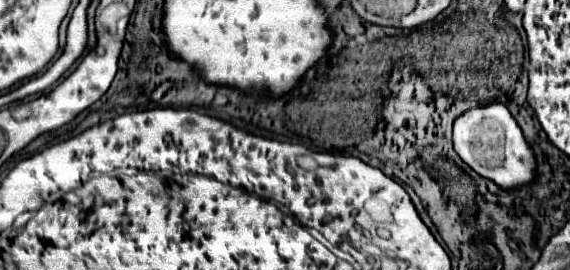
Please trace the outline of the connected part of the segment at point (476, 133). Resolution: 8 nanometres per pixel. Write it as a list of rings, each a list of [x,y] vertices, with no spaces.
[[[490,103],[460,115],[454,121],[454,149],[466,165],[470,165],[478,175],[494,181],[504,191],[520,189],[536,179],[536,155],[504,103]]]

